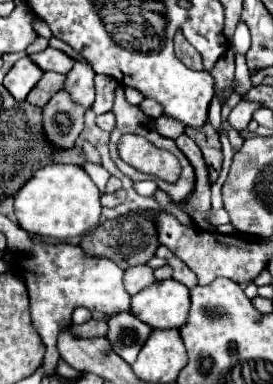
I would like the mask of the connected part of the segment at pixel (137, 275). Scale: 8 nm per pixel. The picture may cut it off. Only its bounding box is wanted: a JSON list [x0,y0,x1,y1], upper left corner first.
[124,265,154,295]

